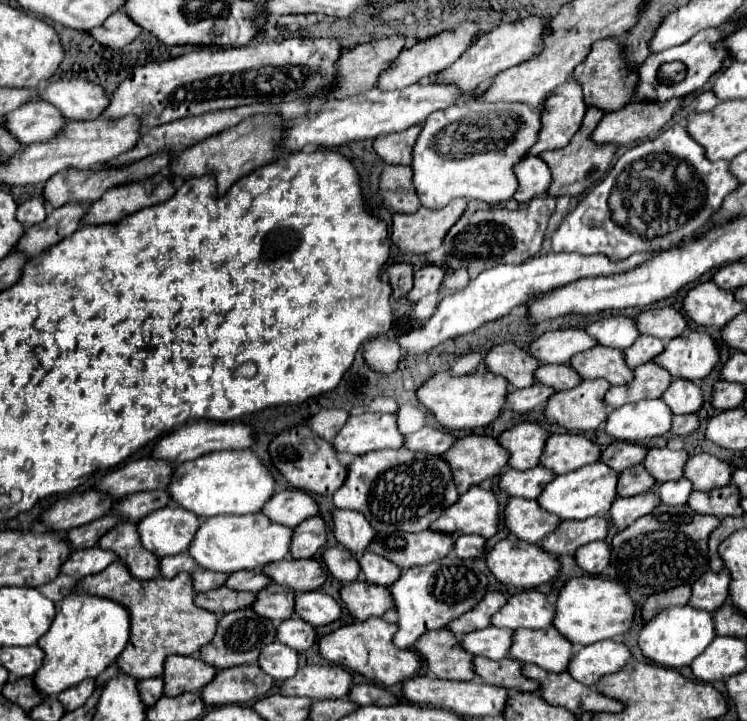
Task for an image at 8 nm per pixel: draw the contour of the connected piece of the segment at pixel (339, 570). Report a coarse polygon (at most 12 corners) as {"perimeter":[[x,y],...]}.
{"perimeter":[[342,547],[324,549],[322,561],[342,583],[356,581],[358,559]]}

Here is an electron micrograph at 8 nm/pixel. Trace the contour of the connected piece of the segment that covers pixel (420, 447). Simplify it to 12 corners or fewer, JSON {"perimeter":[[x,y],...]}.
{"perimeter":[[440,427],[404,437],[404,447],[442,455],[454,437]]}

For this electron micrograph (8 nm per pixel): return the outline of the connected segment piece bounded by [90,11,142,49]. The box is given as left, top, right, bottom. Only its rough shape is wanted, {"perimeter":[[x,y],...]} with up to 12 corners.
{"perimeter":[[116,11],[90,35],[104,47],[120,49],[142,29]]}

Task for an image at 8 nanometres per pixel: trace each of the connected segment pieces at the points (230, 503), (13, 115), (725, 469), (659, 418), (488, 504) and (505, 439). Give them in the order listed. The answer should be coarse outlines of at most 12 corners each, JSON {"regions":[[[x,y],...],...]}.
{"regions":[[[254,451],[178,465],[172,503],[202,519],[258,513],[274,479]],[[32,99],[4,117],[22,145],[52,139],[60,111]],[[708,453],[684,465],[694,491],[728,485],[728,463]],[[660,399],[608,413],[604,431],[620,441],[668,433],[672,411]],[[470,487],[430,525],[440,533],[492,537],[498,501]],[[536,423],[504,431],[498,443],[508,465],[526,471],[538,465],[546,431]]]}

